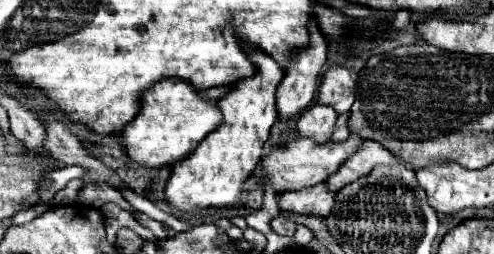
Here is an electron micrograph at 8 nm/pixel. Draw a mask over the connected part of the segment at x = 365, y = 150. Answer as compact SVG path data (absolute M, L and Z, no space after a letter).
M363 140L359 144L357 152L353 156L349 156L339 166L337 174L331 174L327 178L327 186L329 186L329 190L337 192L337 190L341 190L341 186L347 186L353 180L369 174L373 166L377 166L377 164L393 164L393 162L401 162L401 160L393 158L393 154L389 154L381 144L377 144L373 140Z

